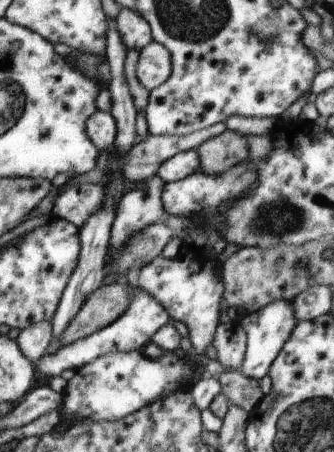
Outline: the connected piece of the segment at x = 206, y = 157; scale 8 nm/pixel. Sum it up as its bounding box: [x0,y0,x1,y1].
[197,130,249,175]

